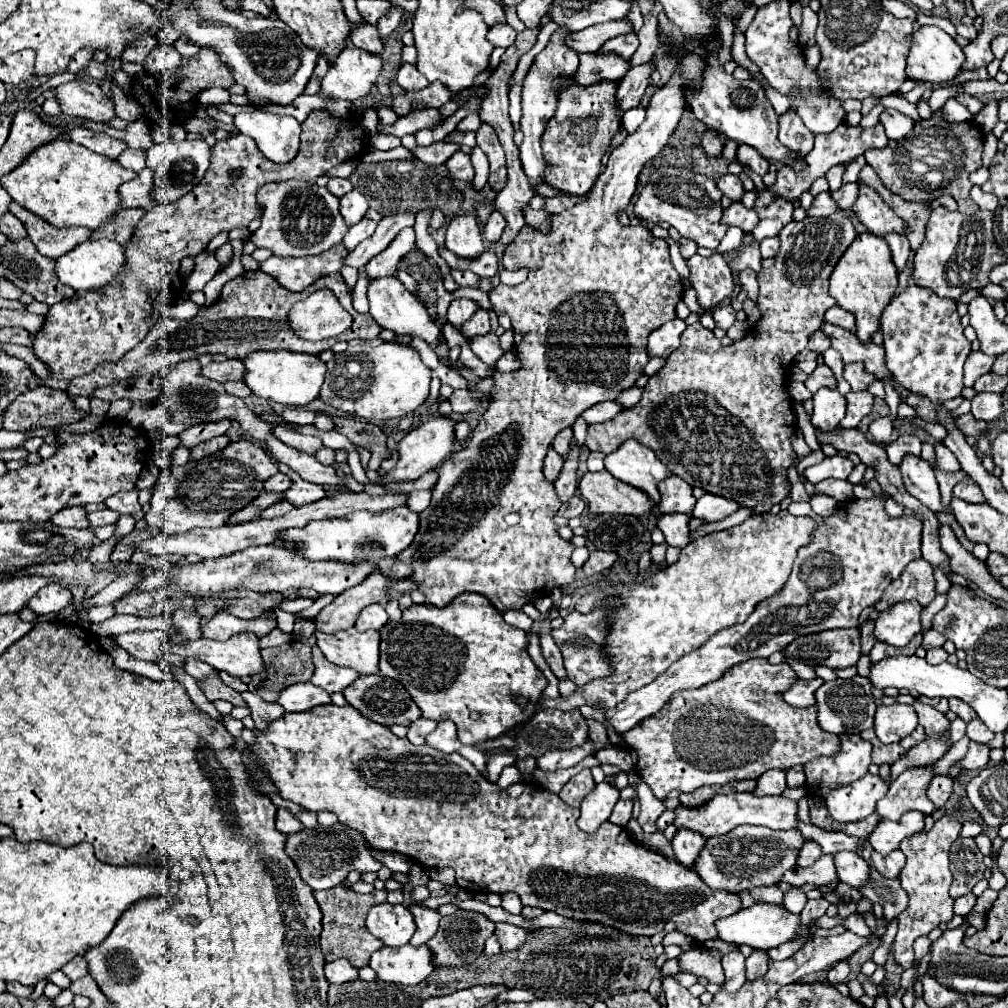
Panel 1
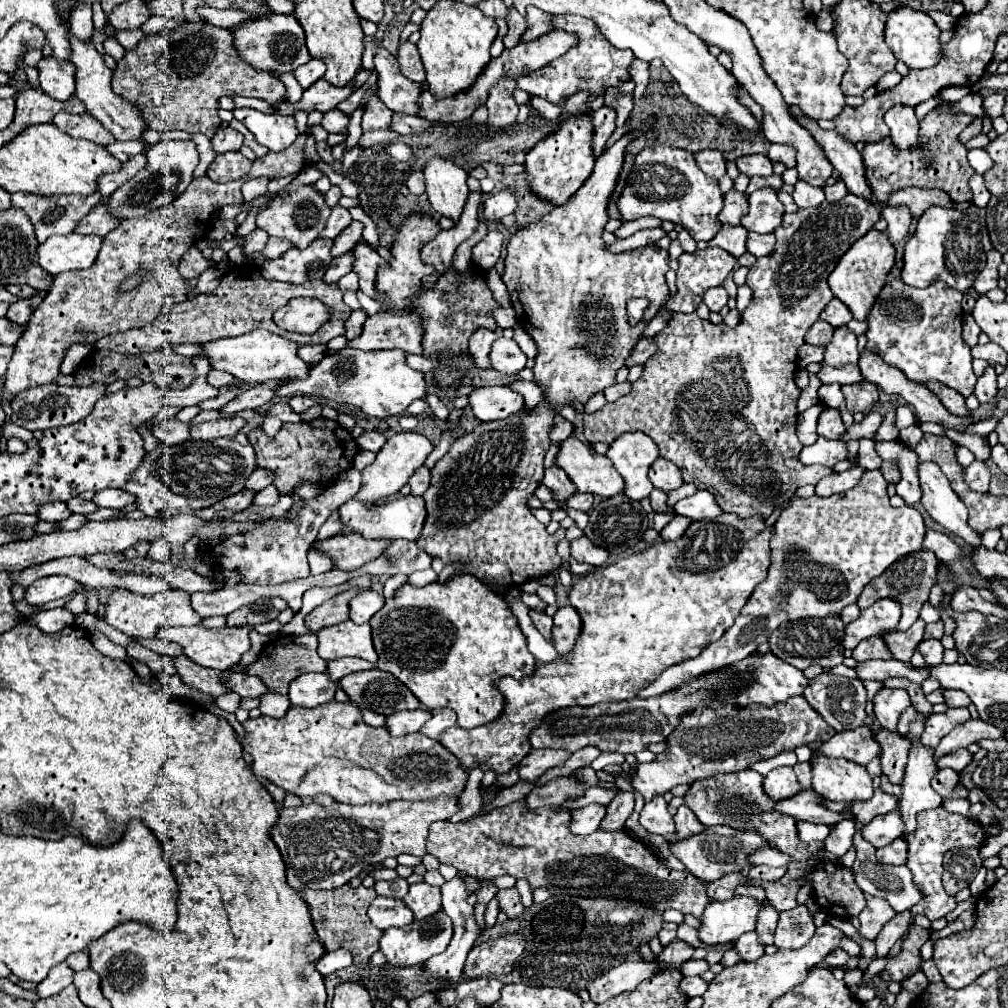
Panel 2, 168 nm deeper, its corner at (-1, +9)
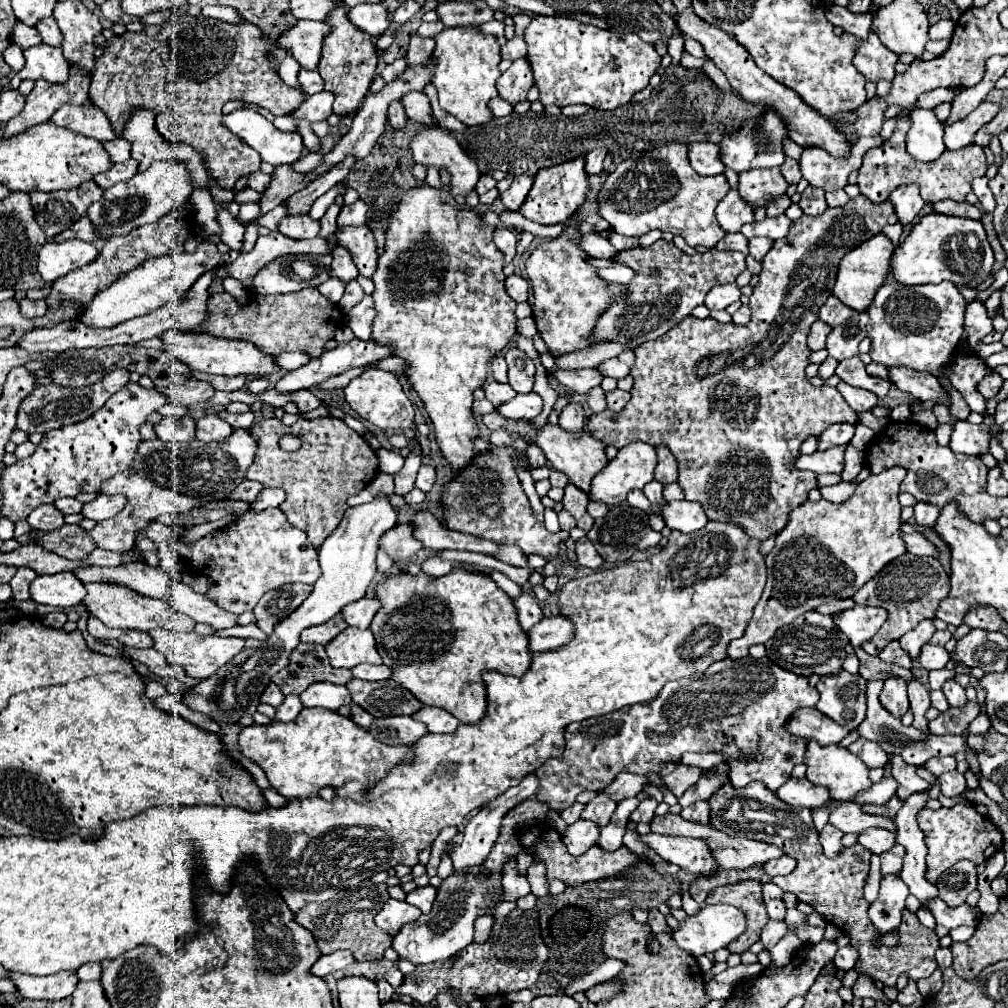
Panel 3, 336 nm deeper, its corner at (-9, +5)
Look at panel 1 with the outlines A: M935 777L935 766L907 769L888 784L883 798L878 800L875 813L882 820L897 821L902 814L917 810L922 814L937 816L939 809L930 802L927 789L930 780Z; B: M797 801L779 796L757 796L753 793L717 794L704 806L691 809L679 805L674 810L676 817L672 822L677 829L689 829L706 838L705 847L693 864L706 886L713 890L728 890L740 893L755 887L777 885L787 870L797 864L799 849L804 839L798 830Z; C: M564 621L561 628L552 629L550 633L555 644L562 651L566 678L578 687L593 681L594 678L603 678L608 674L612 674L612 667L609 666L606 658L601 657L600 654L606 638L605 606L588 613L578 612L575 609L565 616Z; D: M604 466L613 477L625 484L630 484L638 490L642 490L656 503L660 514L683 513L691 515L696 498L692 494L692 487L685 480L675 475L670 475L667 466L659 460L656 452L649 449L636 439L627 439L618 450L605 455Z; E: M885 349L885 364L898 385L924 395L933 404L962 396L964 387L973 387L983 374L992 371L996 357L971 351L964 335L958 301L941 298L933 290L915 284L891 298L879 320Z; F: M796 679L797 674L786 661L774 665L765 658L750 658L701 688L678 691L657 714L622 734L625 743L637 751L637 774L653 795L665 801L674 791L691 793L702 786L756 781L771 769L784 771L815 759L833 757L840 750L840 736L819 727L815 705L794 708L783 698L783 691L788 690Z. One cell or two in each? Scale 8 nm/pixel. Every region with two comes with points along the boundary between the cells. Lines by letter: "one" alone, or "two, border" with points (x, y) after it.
A: one
B: two, border (797, 829), (773, 829), (760, 824), (742, 823), (727, 833), (718, 834), (706, 839)
C: one
D: two, border (669, 475), (656, 486), (659, 494), (657, 503)
E: two, border (972, 351), (967, 356), (963, 365), (964, 386)
F: one

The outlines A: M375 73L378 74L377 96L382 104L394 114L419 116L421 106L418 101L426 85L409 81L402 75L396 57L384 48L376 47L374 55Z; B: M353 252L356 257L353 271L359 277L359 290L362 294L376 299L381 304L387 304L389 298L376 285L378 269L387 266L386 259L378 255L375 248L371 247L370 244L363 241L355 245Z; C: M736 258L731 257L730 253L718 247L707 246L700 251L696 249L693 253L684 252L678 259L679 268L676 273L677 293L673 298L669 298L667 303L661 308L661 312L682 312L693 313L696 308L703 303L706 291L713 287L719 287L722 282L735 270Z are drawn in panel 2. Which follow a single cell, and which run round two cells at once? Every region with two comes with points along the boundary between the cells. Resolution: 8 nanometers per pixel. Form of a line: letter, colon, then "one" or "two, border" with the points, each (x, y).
A: one
B: one
C: one

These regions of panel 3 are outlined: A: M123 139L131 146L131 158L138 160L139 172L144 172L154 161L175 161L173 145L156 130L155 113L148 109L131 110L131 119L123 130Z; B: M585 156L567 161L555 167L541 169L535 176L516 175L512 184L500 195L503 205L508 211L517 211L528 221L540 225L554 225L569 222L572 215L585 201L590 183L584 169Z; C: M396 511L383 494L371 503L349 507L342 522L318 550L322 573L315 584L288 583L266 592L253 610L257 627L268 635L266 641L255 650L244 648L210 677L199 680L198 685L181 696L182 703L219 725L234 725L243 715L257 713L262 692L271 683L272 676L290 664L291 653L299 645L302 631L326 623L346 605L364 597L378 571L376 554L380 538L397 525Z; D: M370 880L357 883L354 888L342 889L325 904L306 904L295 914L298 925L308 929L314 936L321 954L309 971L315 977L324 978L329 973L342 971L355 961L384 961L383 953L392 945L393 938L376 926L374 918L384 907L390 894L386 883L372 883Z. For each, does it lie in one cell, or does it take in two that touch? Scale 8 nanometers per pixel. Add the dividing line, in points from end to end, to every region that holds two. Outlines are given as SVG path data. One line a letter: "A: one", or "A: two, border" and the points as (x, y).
A: one
B: two, border (533, 176), (531, 187), (517, 210)
C: two, border (313, 585), (307, 597), (273, 627), (270, 635)
D: two, border (321, 954), (328, 954), (336, 949), (346, 949), (355, 960)

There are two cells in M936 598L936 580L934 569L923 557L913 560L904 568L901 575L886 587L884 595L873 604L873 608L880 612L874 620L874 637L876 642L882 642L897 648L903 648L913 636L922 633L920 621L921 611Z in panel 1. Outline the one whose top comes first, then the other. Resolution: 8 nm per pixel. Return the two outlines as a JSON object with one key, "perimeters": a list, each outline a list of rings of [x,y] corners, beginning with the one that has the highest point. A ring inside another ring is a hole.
{"perimeters":[[[[923,557],[913,560],[904,568],[901,575],[886,587],[884,595],[873,604],[877,612],[888,609],[892,604],[903,601],[916,601],[929,605],[936,598],[936,580],[934,569]]],[[[903,601],[882,610],[874,620],[874,637],[897,648],[903,648],[913,636],[922,633],[920,621],[923,607],[916,601]]]]}

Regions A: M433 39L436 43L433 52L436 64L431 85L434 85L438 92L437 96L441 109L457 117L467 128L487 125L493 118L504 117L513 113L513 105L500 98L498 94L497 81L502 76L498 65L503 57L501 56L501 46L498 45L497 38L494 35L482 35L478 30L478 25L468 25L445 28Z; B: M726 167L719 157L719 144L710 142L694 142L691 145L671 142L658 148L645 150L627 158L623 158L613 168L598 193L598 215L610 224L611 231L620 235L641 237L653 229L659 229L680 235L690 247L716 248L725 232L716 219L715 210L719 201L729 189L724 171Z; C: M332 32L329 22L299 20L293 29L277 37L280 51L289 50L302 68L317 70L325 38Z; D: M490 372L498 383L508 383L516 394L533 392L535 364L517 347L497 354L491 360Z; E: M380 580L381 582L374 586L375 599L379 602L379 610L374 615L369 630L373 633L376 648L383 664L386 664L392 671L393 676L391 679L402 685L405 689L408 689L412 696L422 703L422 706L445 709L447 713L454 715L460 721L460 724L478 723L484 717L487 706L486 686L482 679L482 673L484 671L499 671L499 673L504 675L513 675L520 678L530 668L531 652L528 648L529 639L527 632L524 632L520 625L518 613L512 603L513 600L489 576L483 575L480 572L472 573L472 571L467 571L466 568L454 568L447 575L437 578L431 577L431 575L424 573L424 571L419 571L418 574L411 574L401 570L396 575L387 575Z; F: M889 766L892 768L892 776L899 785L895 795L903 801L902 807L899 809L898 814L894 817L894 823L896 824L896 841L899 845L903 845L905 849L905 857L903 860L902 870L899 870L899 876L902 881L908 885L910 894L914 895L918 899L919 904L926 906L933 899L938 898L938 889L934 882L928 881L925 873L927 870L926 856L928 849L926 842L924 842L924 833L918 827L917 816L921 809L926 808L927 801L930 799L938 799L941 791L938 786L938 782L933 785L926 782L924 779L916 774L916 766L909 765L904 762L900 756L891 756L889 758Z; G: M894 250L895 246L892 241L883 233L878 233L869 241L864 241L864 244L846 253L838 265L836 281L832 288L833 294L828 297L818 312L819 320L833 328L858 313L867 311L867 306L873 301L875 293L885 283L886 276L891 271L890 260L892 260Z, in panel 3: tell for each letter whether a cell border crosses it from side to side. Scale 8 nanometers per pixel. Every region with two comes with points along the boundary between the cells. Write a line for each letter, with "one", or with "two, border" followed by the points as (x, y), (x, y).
A: two, border (498, 96), (495, 96), (488, 102), (488, 107), (495, 117)
B: two, border (688, 145), (687, 158), (697, 172), (703, 175), (723, 174)
C: one
D: two, border (503, 354), (507, 365), (508, 382)
E: one
F: two, border (931, 785), (926, 792), (910, 794), (903, 802)
G: two, border (832, 294), (849, 305), (857, 313)

